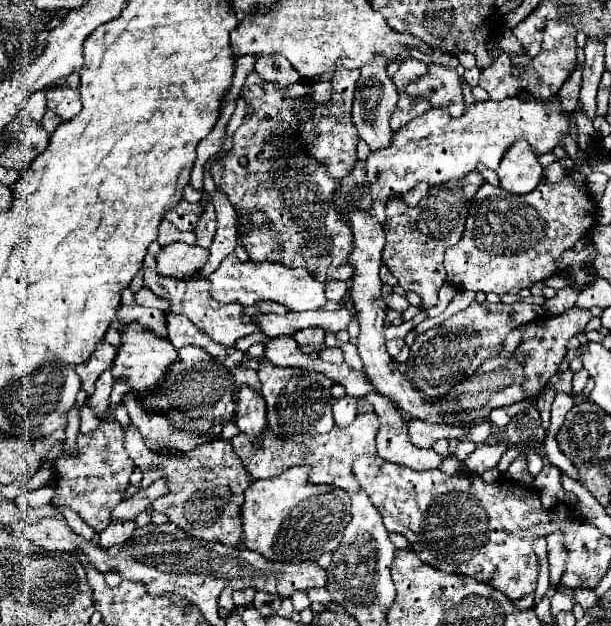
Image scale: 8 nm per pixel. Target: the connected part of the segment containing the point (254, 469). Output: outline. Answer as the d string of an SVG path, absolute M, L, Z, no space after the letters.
M357 413L355 421L349 427L339 427L333 425L333 429L325 435L309 437L309 441L281 441L281 437L273 437L269 429L261 433L261 441L249 441L243 433L237 433L231 439L233 451L245 465L245 471L249 471L249 477L253 481L257 479L267 479L267 477L277 477L285 469L295 467L295 465L309 465L309 483L313 485L333 485L339 489L345 489L349 495L357 493L361 487L357 479L353 477L351 465L353 459L359 455L373 455L375 453L375 435L379 429L379 419L375 413Z

